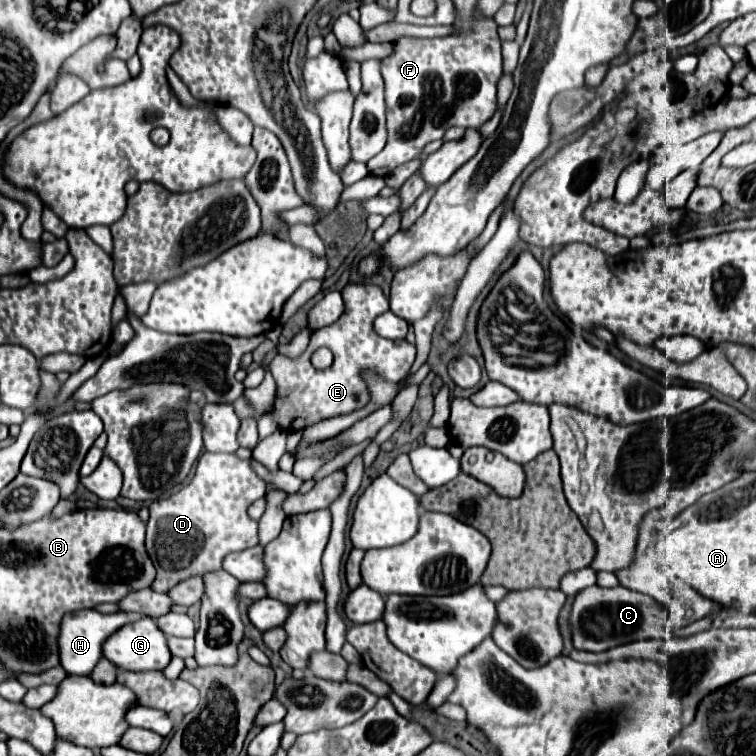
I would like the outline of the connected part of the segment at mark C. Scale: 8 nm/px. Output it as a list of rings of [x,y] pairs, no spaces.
[[[592,585],[576,593],[568,623],[570,623],[574,649],[600,653],[624,643],[664,637],[666,619],[668,619],[668,611],[664,611],[660,603],[656,603],[652,597],[644,593],[626,589],[620,585],[610,589]]]

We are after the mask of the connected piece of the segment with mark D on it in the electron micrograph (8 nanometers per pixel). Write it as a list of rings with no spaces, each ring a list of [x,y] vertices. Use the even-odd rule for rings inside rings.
[[[204,453],[186,487],[148,507],[150,519],[144,545],[156,567],[152,589],[166,593],[186,577],[222,569],[222,559],[228,553],[258,545],[258,523],[248,517],[246,509],[264,493],[266,483],[252,471],[248,461],[236,459],[236,455]]]

